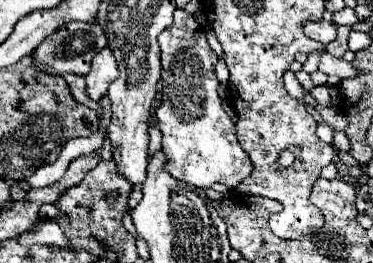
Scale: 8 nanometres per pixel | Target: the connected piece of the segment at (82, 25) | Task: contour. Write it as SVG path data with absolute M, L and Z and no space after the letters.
M69 22L63 24L57 32L49 34L41 46L37 48L37 52L33 52L33 58L39 64L49 66L55 72L73 72L79 76L85 76L91 68L91 60L95 54L101 52L101 48L107 46L107 38L105 32L99 24L89 24L89 22Z

